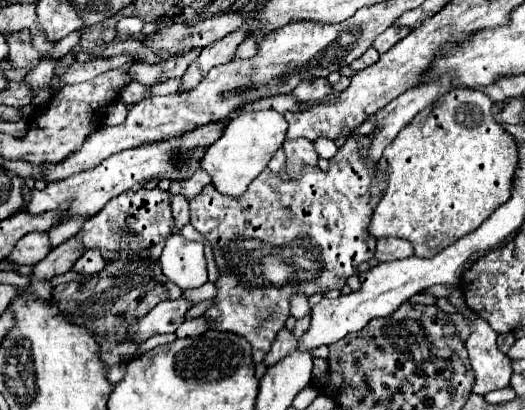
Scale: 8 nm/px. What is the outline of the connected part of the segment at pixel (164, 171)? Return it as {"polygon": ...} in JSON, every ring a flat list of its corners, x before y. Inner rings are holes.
{"polygon":[[226,121,210,123,210,125,204,125,204,127,196,127,194,131,188,131,188,133,184,133,178,139,170,139,170,141,162,141,162,143,144,145,144,147,136,147,136,149,128,149,128,151,116,153,116,155,104,159,98,167,94,167,90,171,82,171,82,173,76,173,76,175,72,175,68,179,48,183,46,189,42,189,42,191,32,189,30,201,26,205,26,213,30,213,30,215,42,215,42,213,48,213,48,211,58,211,64,203,68,203,68,209,60,215,58,223,64,223,64,221,74,219,78,215,82,215,84,219,90,219,112,197,118,197,120,193,124,193,128,189,138,191,148,181,152,181,152,179,182,179,182,177,190,175,196,169,198,159,202,157,202,151,216,141,216,137,222,133,224,123],[184,151,188,151,190,153,190,159,192,159,192,165,190,165,188,171,178,169,178,167,174,167,170,163,170,159,172,159,174,153,184,153]]}

